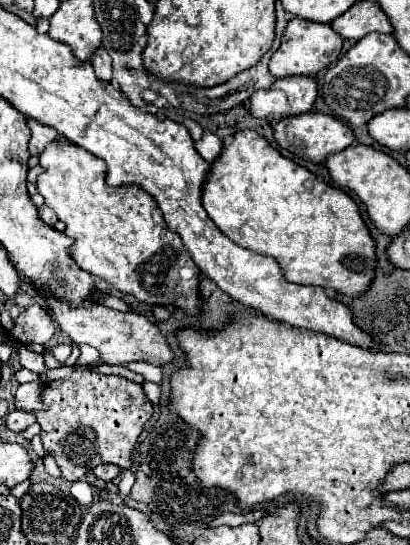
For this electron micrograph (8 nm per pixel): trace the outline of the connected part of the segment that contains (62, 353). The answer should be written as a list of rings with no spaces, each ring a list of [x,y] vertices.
[[[57,344],[57,346],[53,346],[53,348],[49,348],[49,352],[53,354],[53,358],[57,360],[57,362],[67,362],[69,360],[69,356],[71,356],[71,344]]]

